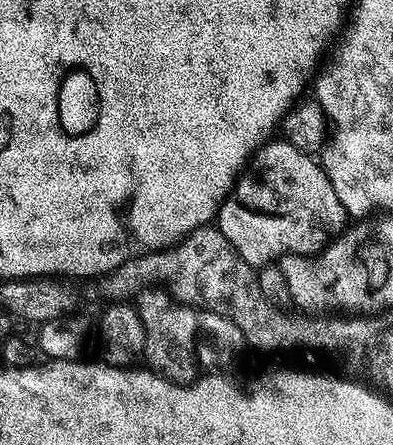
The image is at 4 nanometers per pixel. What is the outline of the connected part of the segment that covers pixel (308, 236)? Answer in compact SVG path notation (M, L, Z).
M282 137L262 143L244 166L230 193L219 206L217 226L233 250L250 267L256 269L274 263L283 255L311 255L321 251L340 231L348 226L346 209L337 201L333 185L318 162L310 159L308 152Z

